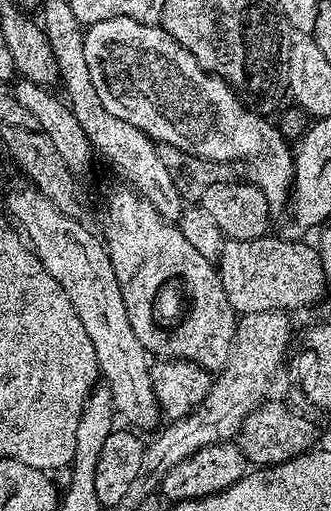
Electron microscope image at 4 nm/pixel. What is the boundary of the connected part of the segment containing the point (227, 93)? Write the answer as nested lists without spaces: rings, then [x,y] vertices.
[[[113,17],[105,21],[97,21],[96,23],[90,24],[90,26],[84,30],[83,48],[85,49],[85,65],[89,65],[89,77],[93,81],[93,89],[97,89],[97,97],[103,99],[104,105],[109,109],[109,113],[113,113],[117,117],[129,121],[129,125],[137,125],[137,129],[141,129],[150,139],[155,140],[156,143],[168,143],[177,149],[181,149],[185,153],[196,155],[202,159],[208,159],[214,163],[229,163],[232,165],[238,165],[238,163],[240,163],[240,165],[243,166],[244,173],[247,174],[244,175],[246,182],[255,184],[255,187],[265,195],[267,204],[271,206],[271,208],[279,209],[279,207],[286,208],[288,206],[289,196],[293,190],[295,181],[295,157],[292,144],[291,147],[287,144],[290,143],[288,136],[284,135],[276,124],[274,127],[265,116],[258,115],[255,111],[250,111],[250,109],[246,107],[248,104],[240,98],[234,87],[230,87],[221,77],[210,75],[210,73],[199,64],[197,57],[193,57],[193,53],[189,53],[189,49],[182,47],[170,33],[163,30],[162,26],[152,25],[150,23],[138,23],[129,17]]]

